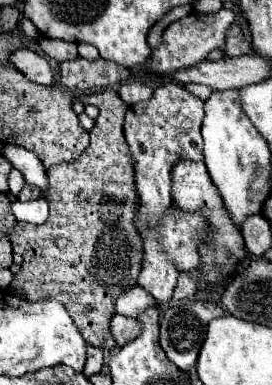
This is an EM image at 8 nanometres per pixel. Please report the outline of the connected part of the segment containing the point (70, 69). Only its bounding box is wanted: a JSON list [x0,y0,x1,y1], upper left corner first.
[61,57,130,91]

